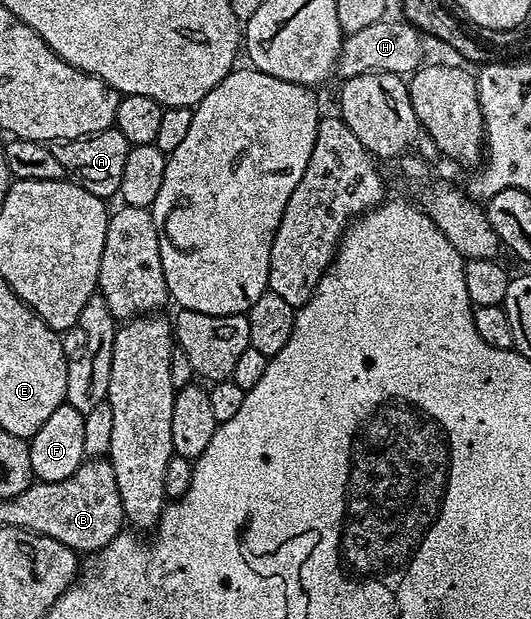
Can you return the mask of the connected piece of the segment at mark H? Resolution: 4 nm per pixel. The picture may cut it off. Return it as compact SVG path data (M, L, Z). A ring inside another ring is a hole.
M385 18L372 22L372 26L363 26L360 30L349 33L343 39L342 49L338 55L336 72L342 80L356 78L356 74L372 74L373 72L387 72L405 77L413 74L422 67L423 33L405 19L387 20Z

